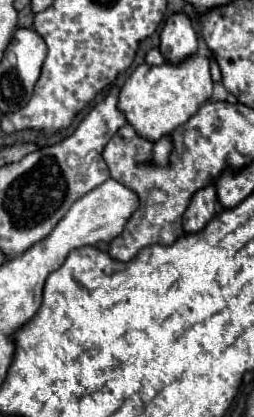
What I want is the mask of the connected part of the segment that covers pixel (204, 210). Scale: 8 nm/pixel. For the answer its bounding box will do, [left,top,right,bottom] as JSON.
[184,184,218,232]

